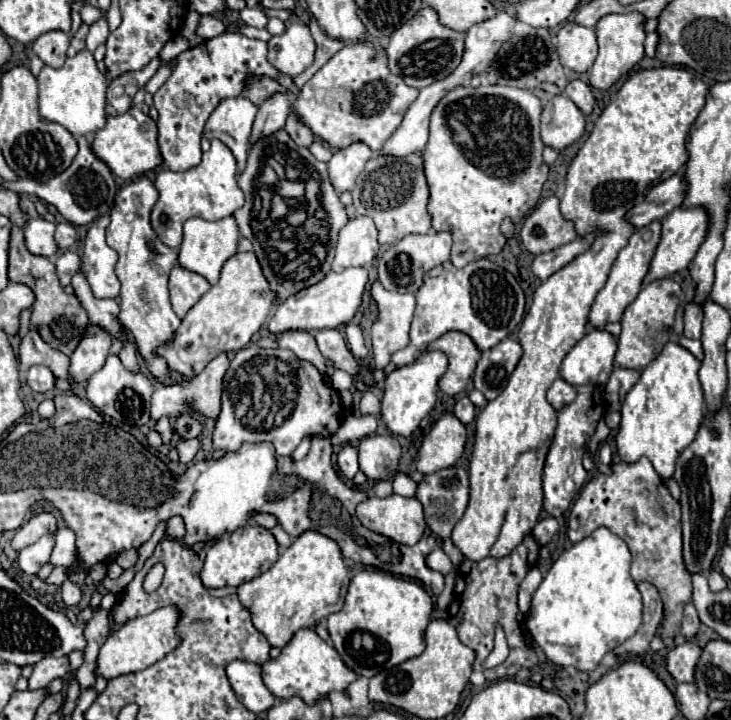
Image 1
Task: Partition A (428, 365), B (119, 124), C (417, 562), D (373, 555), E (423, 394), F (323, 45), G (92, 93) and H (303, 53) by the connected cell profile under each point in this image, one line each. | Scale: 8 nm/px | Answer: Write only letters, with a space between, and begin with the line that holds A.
A E
B
C D
F
G
H

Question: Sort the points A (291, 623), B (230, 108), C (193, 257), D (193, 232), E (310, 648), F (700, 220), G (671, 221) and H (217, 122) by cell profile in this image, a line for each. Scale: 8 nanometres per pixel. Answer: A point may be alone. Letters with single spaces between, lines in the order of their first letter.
A
B H
C D
E
F G

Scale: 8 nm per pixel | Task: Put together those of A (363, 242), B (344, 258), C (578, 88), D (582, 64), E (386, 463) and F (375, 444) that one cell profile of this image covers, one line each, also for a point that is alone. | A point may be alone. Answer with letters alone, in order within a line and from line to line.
A B
C
D
E F

